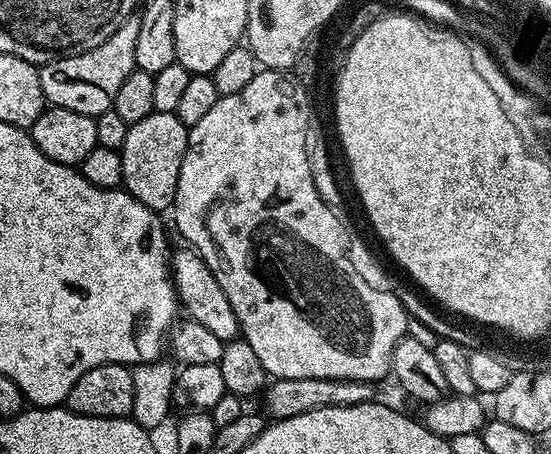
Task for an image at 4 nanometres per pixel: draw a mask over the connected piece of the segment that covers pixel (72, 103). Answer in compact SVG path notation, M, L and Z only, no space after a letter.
M131 18L125 20L120 25L116 30L116 34L112 34L112 38L100 42L100 46L96 46L84 54L65 56L59 60L53 60L50 64L41 65L38 68L40 86L47 101L53 107L76 110L76 114L84 114L85 116L96 117L101 112L111 111L114 107L114 99L120 90L120 86L124 86L124 78L128 78L128 74L136 71L134 66L134 59L136 58L136 34L140 34L140 19Z

